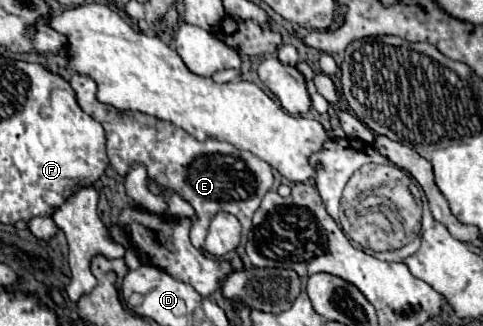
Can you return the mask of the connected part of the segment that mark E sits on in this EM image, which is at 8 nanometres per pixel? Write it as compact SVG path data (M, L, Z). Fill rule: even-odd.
M73 74L71 86L77 94L77 102L91 118L95 118L107 134L107 156L111 168L119 176L127 176L131 164L143 164L149 180L163 188L163 192L179 194L195 210L191 242L195 248L203 248L209 220L217 212L229 212L239 218L243 232L251 228L251 216L259 208L261 198L273 186L271 166L251 152L237 150L229 142L219 140L195 140L183 128L147 116L141 112L121 112L109 104L97 100L97 84L85 74Z

